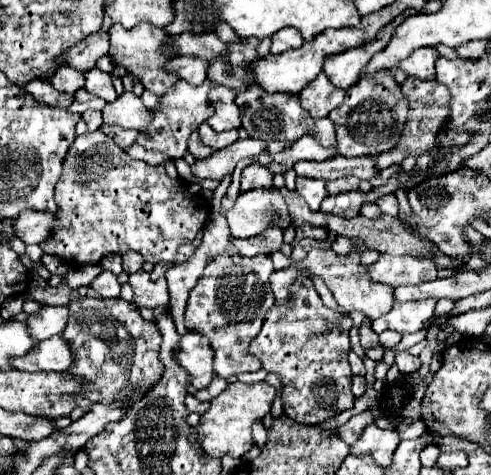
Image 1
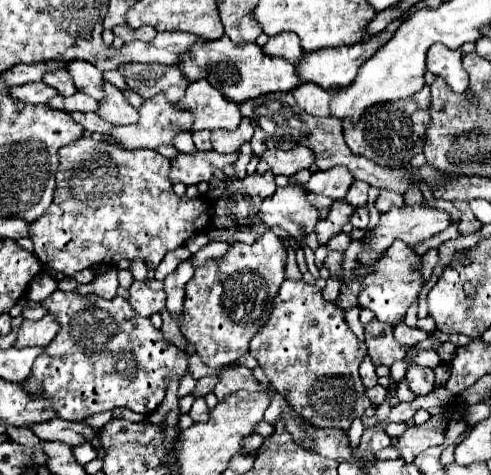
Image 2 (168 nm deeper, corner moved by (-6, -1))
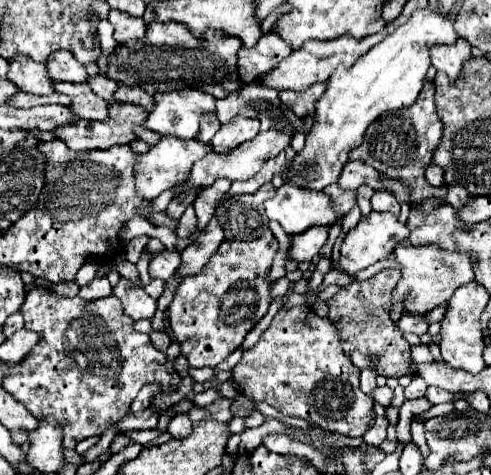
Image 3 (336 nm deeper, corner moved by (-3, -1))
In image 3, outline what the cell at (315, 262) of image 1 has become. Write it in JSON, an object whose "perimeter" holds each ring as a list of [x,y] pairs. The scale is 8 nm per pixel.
{"perimeter":[[[398,245],[394,249],[394,261],[400,265],[398,269],[402,273],[402,279],[392,291],[390,311],[396,307],[396,303],[402,303],[402,315],[404,313],[408,313],[408,315],[426,315],[434,307],[446,303],[460,285],[470,283],[474,279],[472,263],[470,263],[468,255],[450,253],[450,251],[444,251],[436,245],[426,245],[426,247]]]}

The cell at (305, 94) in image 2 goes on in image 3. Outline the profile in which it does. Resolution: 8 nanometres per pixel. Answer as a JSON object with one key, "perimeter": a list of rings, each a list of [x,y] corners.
{"perimeter":[[[320,83],[320,85],[314,85],[310,87],[308,91],[302,91],[302,93],[296,93],[296,91],[282,91],[280,93],[280,99],[298,115],[298,117],[314,117],[314,107],[316,107],[316,101],[320,99],[320,95],[324,93],[326,85]]]}

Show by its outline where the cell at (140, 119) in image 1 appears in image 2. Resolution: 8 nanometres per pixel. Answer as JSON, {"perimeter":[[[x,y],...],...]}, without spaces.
{"perimeter":[[[111,83],[103,85],[105,97],[99,101],[99,109],[97,115],[113,125],[127,125],[127,123],[135,123],[137,119],[137,109],[131,107],[127,103],[127,99],[123,97],[123,93],[113,87]]]}

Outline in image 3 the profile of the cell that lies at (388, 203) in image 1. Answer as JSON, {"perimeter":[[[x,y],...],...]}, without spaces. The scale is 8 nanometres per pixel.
{"perimeter":[[[376,191],[372,195],[372,209],[374,211],[392,211],[392,213],[400,213],[400,203],[388,193],[388,191]]]}

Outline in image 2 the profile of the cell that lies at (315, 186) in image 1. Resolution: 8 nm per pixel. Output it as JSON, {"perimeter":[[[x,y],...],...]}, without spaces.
{"perimeter":[[[333,167],[327,171],[313,173],[307,183],[307,191],[333,199],[345,199],[353,181],[355,179],[347,167]]]}

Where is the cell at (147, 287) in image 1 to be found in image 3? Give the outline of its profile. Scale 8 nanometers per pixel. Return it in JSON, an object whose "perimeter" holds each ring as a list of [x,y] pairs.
{"perimeter":[[[120,279],[120,283],[112,291],[124,307],[124,313],[132,319],[152,319],[158,307],[158,301],[150,297],[140,285],[130,279]]]}

